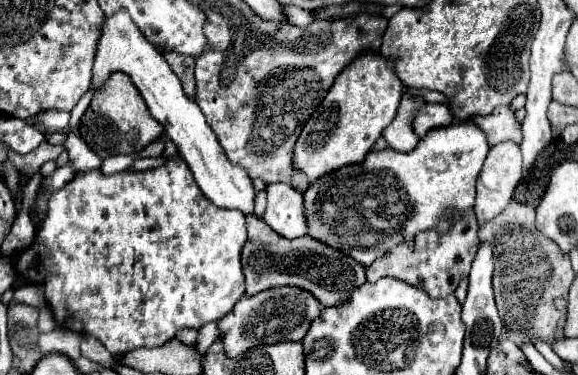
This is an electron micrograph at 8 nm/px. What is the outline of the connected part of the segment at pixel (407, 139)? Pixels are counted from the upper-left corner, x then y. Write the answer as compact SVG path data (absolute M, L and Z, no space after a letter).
M403 97L397 117L393 119L393 123L383 131L383 137L387 139L387 143L397 149L397 151L411 151L413 147L417 147L419 137L413 133L411 129L411 115L417 113L417 109L423 105L423 99L411 99L411 97Z

